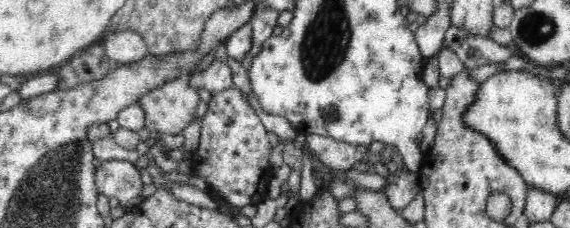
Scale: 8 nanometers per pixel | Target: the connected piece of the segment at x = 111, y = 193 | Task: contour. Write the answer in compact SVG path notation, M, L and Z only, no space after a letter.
M110 160L102 162L95 172L98 193L106 197L116 197L119 205L126 207L134 197L141 195L144 184L141 171L128 161Z

